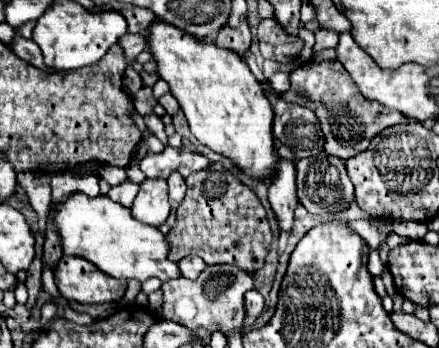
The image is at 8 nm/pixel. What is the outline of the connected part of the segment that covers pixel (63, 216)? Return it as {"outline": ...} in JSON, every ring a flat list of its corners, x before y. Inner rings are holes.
{"outline":[[75,193,69,201,59,205,55,225,63,239,65,255,83,257,97,265,109,277,137,279,143,283,151,277,169,281,181,275,179,265,169,261,167,257,169,255,167,237,159,229,137,221,127,207,111,201,107,195,91,199,85,193]]}

